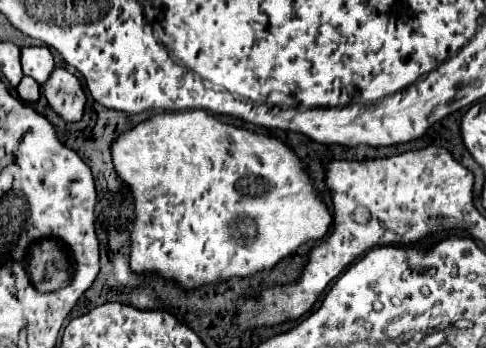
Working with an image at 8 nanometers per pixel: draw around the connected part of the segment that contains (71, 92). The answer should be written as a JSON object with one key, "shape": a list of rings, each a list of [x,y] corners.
{"shape":[[[55,68],[45,84],[41,84],[41,92],[47,98],[49,106],[69,122],[81,120],[85,94],[81,90],[81,82],[69,74],[65,68]]]}

